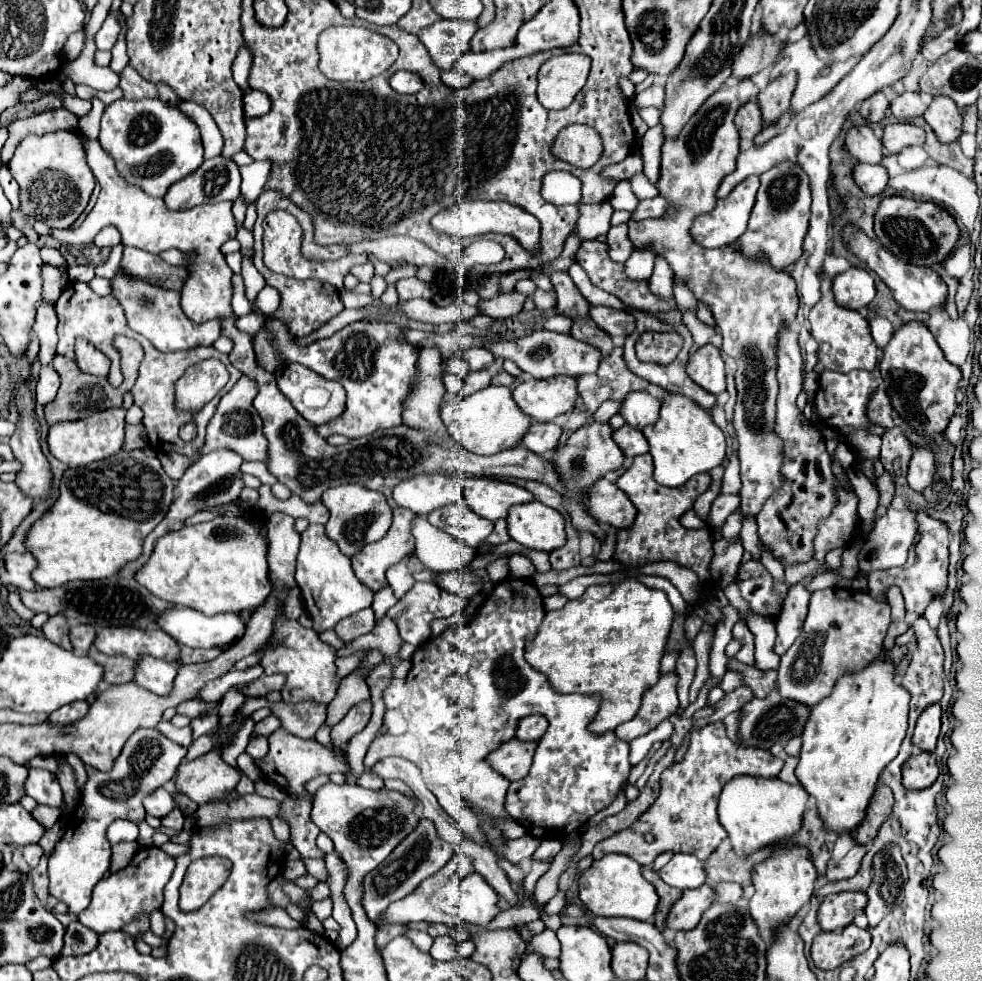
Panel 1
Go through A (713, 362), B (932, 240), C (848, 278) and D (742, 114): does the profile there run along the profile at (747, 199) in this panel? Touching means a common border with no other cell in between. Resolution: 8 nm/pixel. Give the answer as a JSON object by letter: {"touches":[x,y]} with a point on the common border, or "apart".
{"A":"apart","B":"apart","C":"apart","D":"apart"}

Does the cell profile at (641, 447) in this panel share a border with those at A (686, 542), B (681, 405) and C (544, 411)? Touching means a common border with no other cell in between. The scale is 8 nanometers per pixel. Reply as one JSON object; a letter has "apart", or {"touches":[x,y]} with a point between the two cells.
{"A":{"touches":[640,454]},"B":{"touches":[646,440]},"C":"apart"}

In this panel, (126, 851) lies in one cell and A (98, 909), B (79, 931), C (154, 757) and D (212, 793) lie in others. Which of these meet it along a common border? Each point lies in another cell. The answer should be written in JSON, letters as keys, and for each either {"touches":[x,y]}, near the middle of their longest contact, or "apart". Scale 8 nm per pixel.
{"A":{"touches":[125,865]},"B":"apart","C":{"touches":[110,859]},"D":"apart"}

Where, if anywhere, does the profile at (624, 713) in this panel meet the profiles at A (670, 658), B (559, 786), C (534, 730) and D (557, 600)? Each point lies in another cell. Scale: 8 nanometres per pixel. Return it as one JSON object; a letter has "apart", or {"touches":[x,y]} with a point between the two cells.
{"A":{"touches":[660,662]},"B":{"touches":[557,689]},"C":"apart","D":{"touches":[558,609]}}

